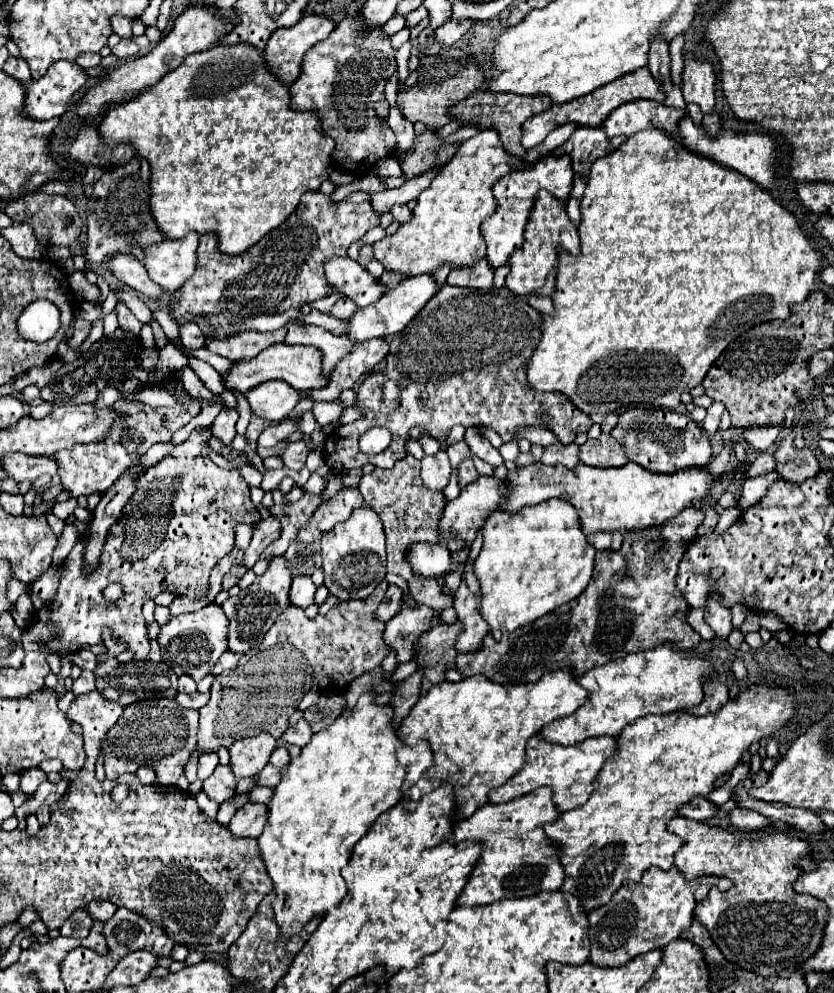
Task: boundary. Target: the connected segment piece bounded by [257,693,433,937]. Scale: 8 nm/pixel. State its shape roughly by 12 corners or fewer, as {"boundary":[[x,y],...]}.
{"boundary":[[363,693],[281,771],[259,855],[285,937],[433,765]]}

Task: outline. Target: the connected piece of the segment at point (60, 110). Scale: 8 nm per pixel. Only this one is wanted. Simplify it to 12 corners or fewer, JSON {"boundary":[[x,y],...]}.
{"boundary":[[57,61],[25,83],[31,119],[61,117],[88,75]]}

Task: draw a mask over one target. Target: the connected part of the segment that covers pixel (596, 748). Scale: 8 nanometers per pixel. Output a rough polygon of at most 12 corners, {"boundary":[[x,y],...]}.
{"boundary":[[615,737],[529,739],[525,769],[489,801],[551,787],[557,811],[583,805]]}

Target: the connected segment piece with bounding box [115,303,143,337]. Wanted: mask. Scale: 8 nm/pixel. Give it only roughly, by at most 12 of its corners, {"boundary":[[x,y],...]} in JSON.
{"boundary":[[117,303],[115,313],[119,329],[139,337],[143,323],[123,303]]}

